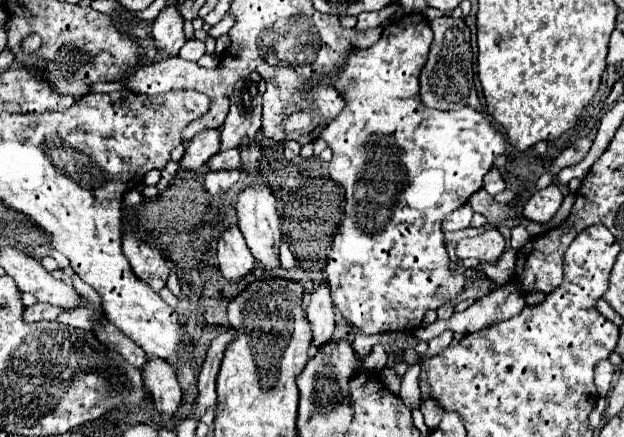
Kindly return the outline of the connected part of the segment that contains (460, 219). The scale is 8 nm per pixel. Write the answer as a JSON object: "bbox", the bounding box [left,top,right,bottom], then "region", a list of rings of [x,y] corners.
{"bbox":[443,205,473,231],"region":[[[463,205],[459,209],[455,209],[445,221],[443,221],[443,231],[459,231],[459,229],[465,229],[469,227],[471,223],[471,217],[473,217],[473,209],[469,205]]]}

